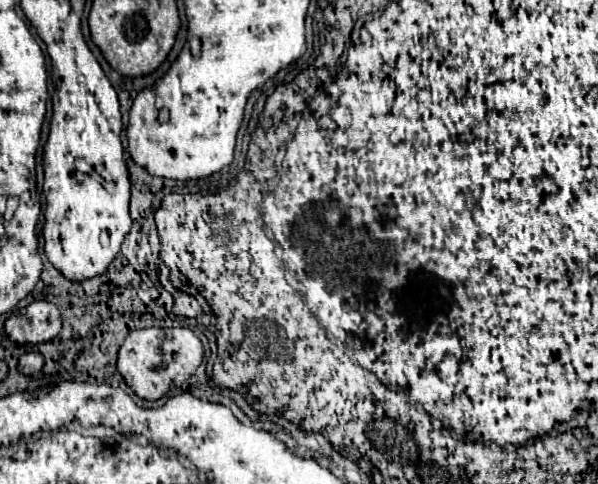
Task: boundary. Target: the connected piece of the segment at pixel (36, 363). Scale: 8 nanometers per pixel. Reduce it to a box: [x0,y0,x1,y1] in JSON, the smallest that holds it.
[18,351,44,375]

